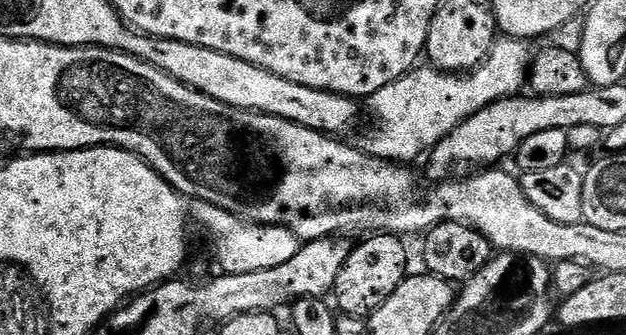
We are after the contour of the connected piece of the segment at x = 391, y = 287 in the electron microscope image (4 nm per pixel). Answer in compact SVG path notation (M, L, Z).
M372 234L359 245L353 247L352 253L346 258L346 266L342 266L342 271L338 273L338 282L334 289L336 296L335 307L341 313L348 316L361 316L367 318L398 290L398 286L403 282L404 277L409 275L408 252L404 249L405 241L399 236L387 234Z

